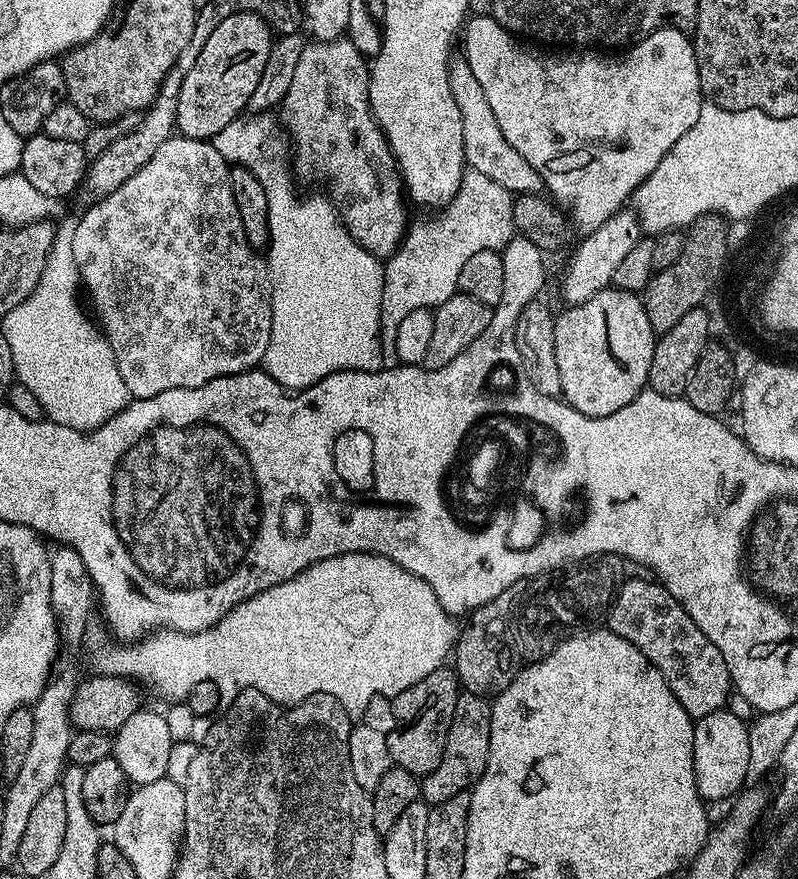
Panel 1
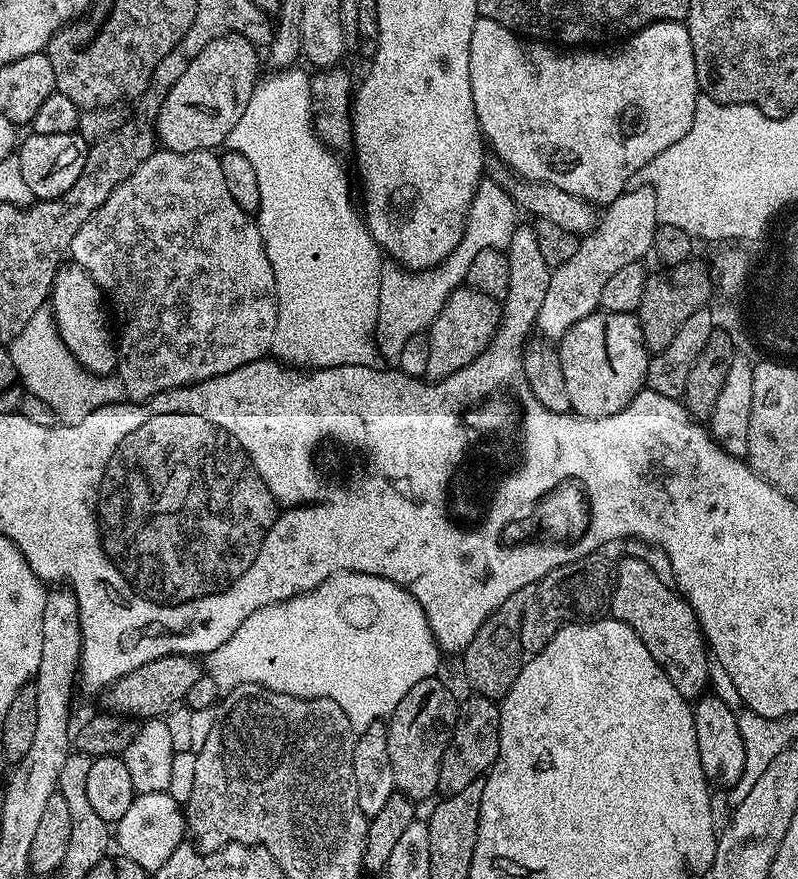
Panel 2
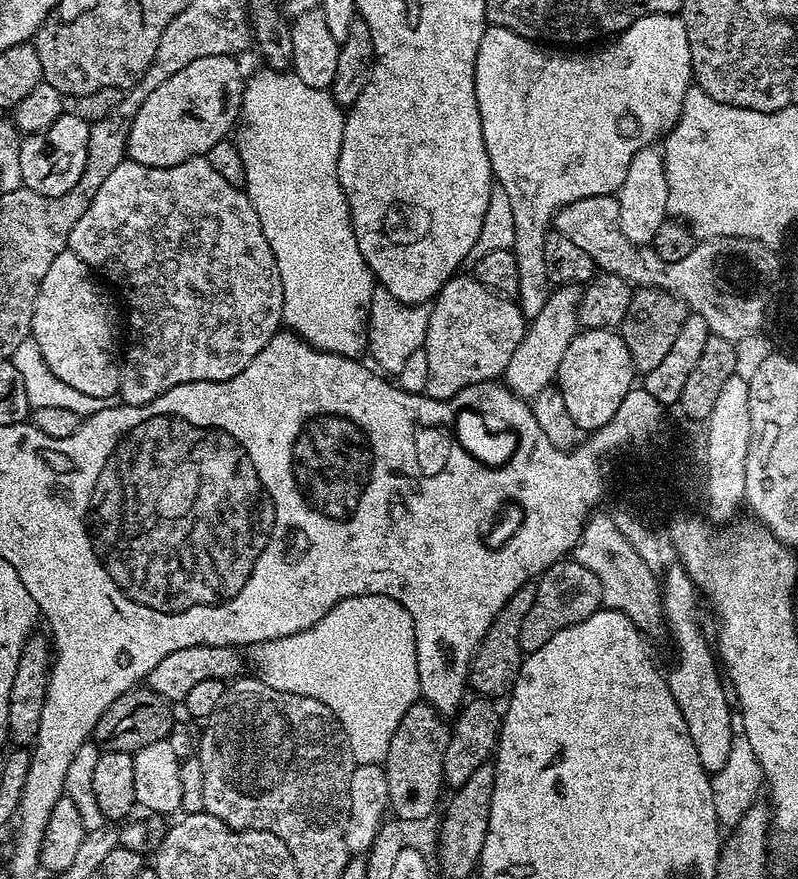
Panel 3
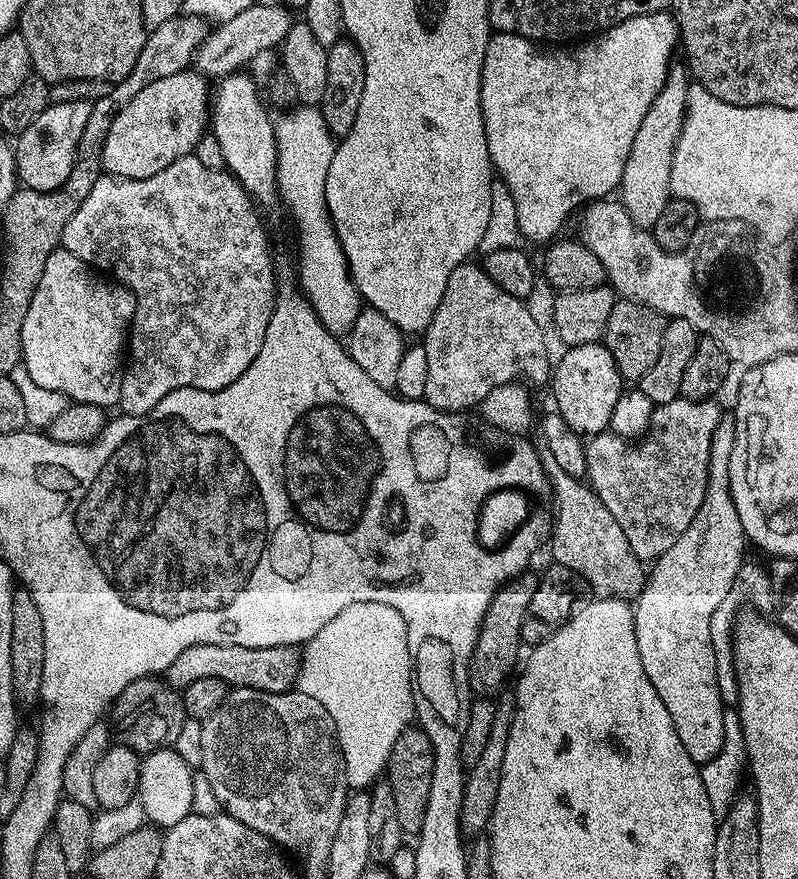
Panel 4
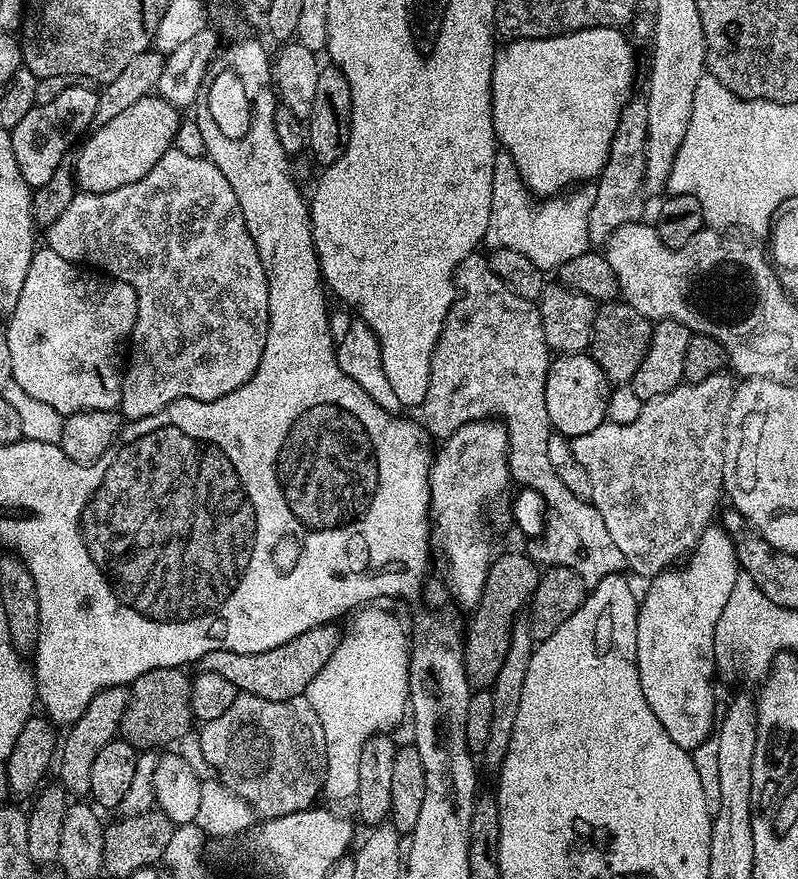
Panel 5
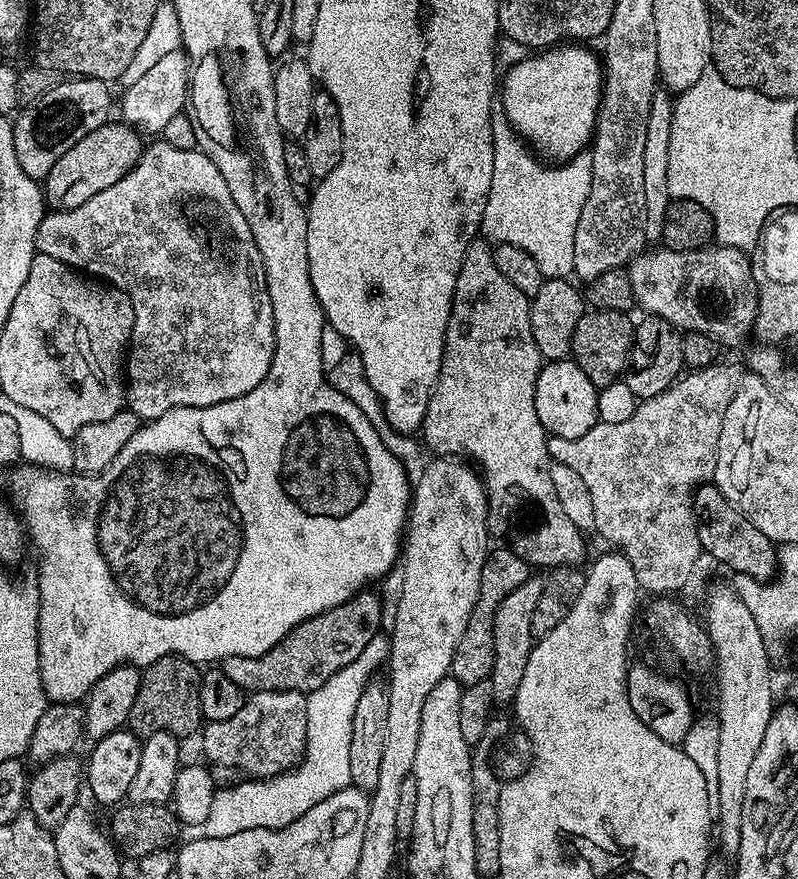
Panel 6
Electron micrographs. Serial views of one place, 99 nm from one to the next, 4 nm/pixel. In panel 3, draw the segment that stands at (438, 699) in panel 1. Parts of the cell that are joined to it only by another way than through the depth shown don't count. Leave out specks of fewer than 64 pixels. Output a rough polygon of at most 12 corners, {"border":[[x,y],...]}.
{"border":[[427,702],[402,714],[382,761],[388,803],[424,820],[446,788],[449,721]]}

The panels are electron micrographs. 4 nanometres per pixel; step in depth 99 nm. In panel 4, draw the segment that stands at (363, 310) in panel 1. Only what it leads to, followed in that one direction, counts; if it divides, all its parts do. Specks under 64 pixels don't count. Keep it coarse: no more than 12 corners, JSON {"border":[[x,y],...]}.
{"border":[[316,106],[275,117],[276,190],[298,279],[346,334],[362,307],[324,197],[337,137]]}

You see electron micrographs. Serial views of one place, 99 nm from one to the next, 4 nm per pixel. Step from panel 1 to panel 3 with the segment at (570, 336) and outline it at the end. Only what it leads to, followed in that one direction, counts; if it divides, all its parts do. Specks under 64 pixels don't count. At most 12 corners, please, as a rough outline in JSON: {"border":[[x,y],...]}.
{"border":[[577,331],[554,384],[581,433],[606,426],[637,376],[619,331]]}

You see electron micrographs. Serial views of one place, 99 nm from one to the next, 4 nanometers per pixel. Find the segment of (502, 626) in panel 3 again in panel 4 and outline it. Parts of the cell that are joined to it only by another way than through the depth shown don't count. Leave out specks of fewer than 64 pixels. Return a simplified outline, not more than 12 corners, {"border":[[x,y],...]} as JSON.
{"border":[[525,570],[494,594],[468,667],[477,697],[517,671],[522,618],[540,577]]}

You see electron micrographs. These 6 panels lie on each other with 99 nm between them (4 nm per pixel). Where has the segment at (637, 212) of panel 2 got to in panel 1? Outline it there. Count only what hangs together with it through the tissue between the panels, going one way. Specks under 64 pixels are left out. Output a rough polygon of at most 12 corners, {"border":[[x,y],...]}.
{"border":[[635,211],[589,231],[564,268],[571,306],[609,287],[642,238]]}

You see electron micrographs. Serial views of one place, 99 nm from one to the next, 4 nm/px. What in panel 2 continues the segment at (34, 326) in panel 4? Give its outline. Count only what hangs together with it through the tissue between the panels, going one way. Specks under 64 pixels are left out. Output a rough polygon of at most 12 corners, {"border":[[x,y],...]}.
{"border":[[68,262],[50,311],[62,342],[98,376],[117,371],[106,297]]}

